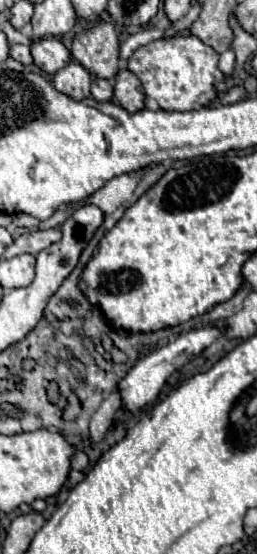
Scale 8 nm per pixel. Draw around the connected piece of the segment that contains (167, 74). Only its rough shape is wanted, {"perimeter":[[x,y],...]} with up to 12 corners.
{"perimeter":[[194,35],[136,49],[128,69],[162,109],[218,95],[218,53]]}

